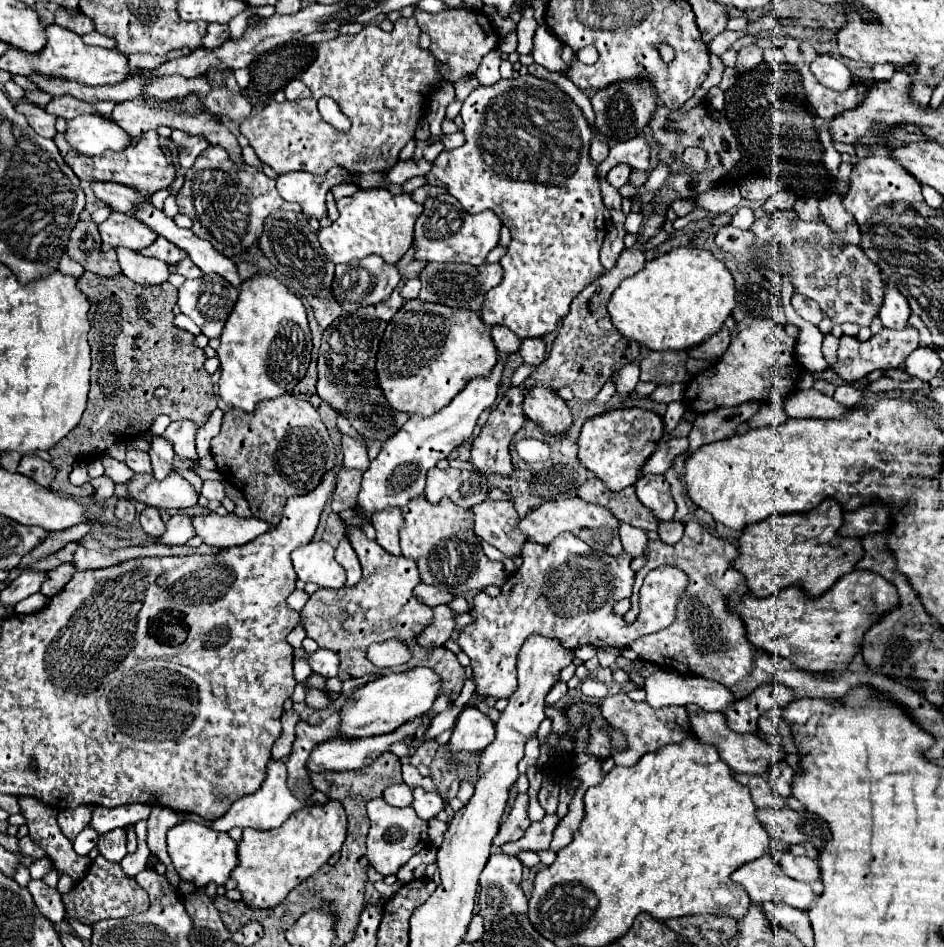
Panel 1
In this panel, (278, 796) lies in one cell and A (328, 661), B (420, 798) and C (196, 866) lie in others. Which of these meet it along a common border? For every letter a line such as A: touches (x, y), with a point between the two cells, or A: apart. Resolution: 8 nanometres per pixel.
A: apart
B: apart
C: touches (217, 830)

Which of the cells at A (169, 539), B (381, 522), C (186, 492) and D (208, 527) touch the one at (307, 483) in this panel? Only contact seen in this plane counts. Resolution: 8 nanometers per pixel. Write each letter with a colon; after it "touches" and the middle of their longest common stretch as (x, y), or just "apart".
A: apart
B: apart
C: apart
D: touches (263, 519)

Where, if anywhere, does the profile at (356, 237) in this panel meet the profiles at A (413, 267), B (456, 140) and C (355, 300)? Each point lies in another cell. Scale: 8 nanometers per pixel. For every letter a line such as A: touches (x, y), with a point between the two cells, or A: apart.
A: touches (403, 255)
B: apart
C: touches (365, 256)

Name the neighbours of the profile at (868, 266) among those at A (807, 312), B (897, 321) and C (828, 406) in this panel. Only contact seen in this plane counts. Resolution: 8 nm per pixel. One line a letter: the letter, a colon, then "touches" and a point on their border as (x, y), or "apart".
A: touches (812, 300)
B: touches (882, 301)
C: apart

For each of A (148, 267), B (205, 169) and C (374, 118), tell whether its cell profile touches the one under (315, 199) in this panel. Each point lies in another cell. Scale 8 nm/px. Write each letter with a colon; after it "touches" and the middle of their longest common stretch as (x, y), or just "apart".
A: apart
B: touches (284, 199)
C: touches (319, 174)

